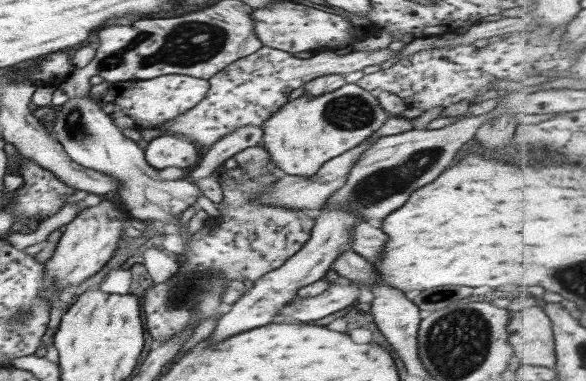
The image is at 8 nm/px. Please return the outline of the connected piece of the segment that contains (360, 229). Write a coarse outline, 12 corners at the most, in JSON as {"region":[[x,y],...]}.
{"region":[[366,221],[353,225],[352,252],[378,262],[387,236]]}

